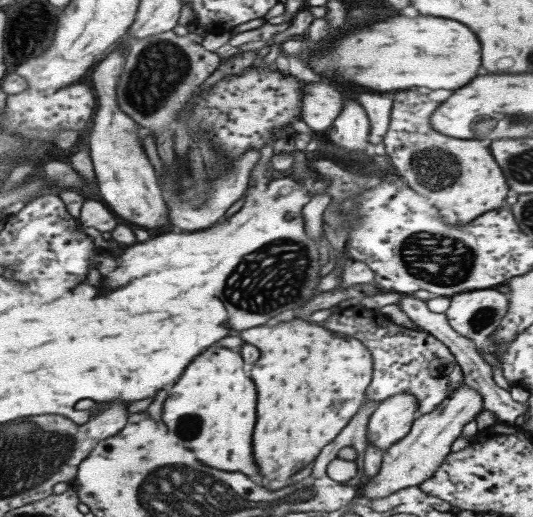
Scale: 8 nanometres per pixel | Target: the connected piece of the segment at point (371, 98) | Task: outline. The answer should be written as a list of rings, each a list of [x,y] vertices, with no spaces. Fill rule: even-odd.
[[[356,91],[356,101],[364,107],[364,111],[368,115],[369,132],[367,143],[369,143],[371,149],[373,145],[382,141],[383,135],[386,133],[389,124],[388,111],[390,111],[392,99],[382,97],[380,93]]]

